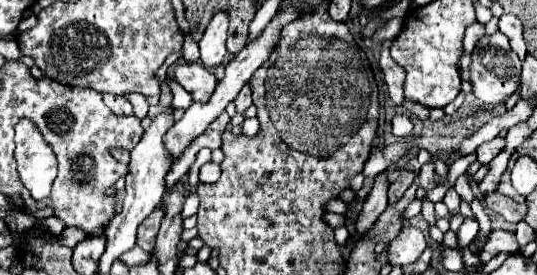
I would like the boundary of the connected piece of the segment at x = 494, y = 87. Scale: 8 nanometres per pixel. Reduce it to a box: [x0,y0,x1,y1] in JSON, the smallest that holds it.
[471,33,521,103]

